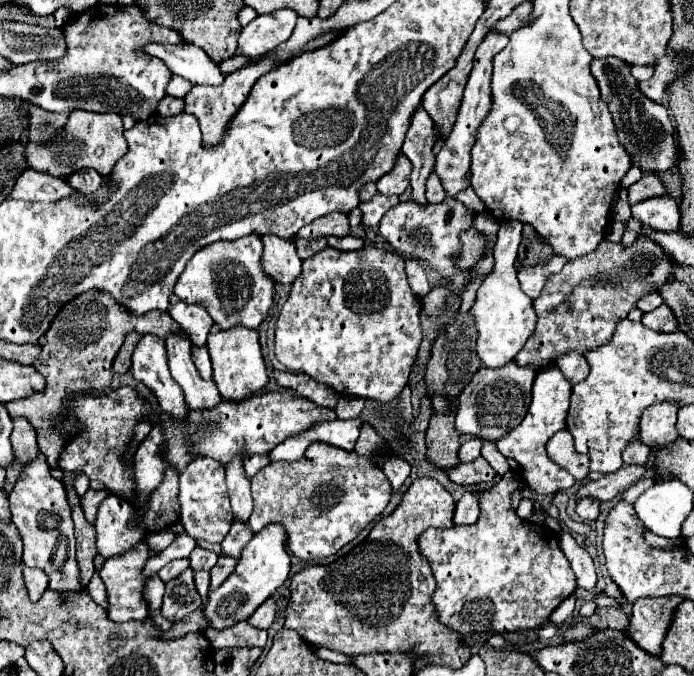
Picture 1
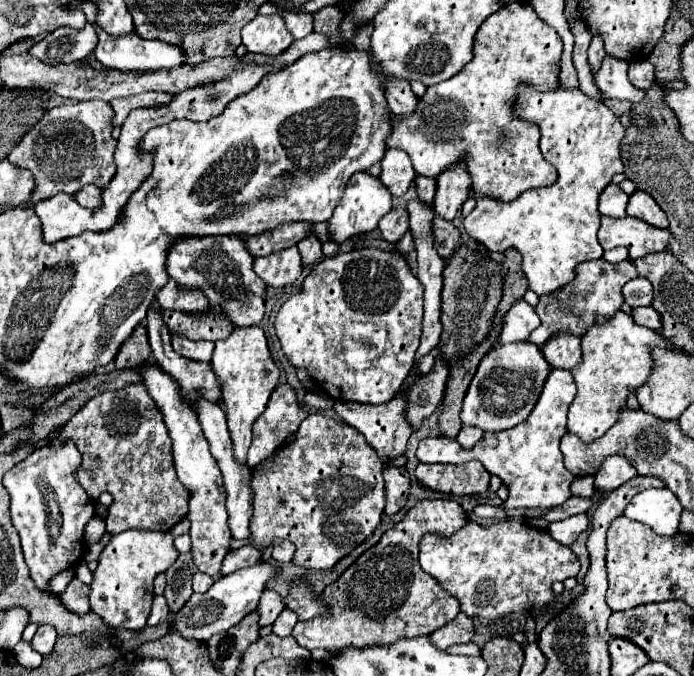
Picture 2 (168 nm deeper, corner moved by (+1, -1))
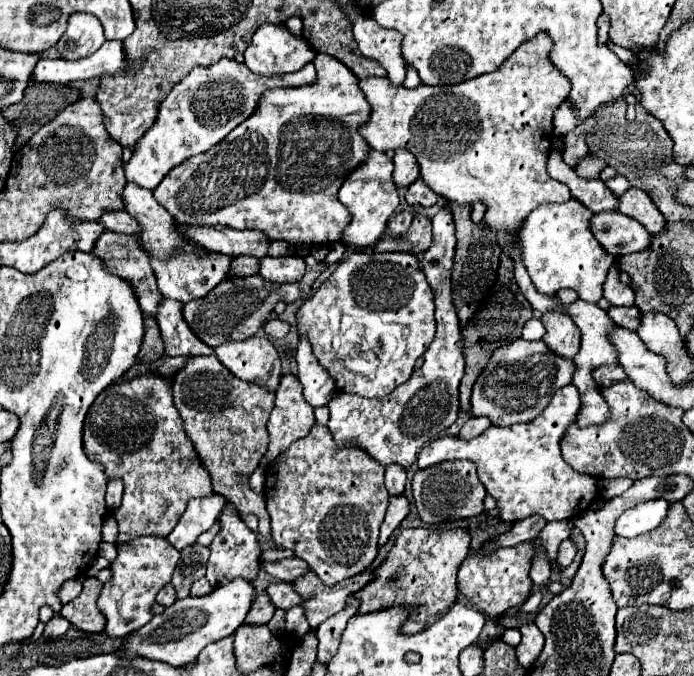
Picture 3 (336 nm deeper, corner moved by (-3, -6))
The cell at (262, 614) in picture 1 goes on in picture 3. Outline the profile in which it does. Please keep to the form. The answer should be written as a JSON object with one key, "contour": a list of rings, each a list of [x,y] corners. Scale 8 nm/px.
{"contour":[[[290,582],[270,584],[270,586],[268,586],[268,594],[270,594],[274,606],[276,606],[276,608],[282,608],[282,610],[288,610],[288,608],[292,608],[292,606],[302,604],[300,594],[294,590],[294,586],[292,586]]]}

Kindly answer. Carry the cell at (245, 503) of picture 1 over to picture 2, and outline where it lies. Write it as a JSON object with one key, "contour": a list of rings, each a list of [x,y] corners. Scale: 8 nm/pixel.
{"contour":[[[256,325],[234,329],[228,339],[216,341],[212,355],[212,371],[216,373],[216,379],[222,389],[222,405],[228,419],[234,457],[240,465],[246,465],[246,453],[252,439],[252,425],[256,423],[260,413],[264,413],[270,393],[274,391],[280,377],[280,371],[270,357],[264,331]]]}

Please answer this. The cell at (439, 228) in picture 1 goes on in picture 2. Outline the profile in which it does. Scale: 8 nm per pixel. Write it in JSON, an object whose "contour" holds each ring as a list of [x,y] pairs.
{"contour":[[[398,207],[398,209],[392,209],[390,213],[386,213],[380,223],[378,223],[378,229],[382,233],[382,237],[388,241],[388,243],[396,243],[400,237],[404,237],[410,229],[408,225],[408,211],[404,207]]]}

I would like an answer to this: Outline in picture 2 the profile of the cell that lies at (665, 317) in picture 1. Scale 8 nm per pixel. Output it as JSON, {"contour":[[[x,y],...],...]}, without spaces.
{"contour":[[[636,307],[636,309],[632,309],[632,319],[638,325],[644,325],[644,327],[654,329],[654,331],[662,329],[662,317],[654,307]]]}

